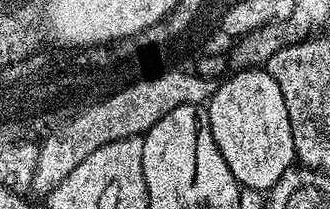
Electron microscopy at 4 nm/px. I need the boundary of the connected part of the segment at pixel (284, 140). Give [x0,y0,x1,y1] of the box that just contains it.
[207,69,297,193]

